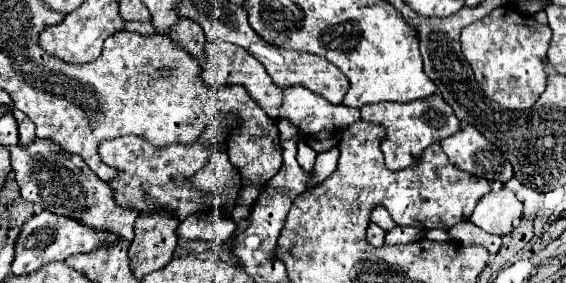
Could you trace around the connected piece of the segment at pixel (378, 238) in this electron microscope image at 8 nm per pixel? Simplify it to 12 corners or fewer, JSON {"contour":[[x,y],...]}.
{"contour":[[368,225],[366,237],[374,247],[384,245],[384,229]]}

